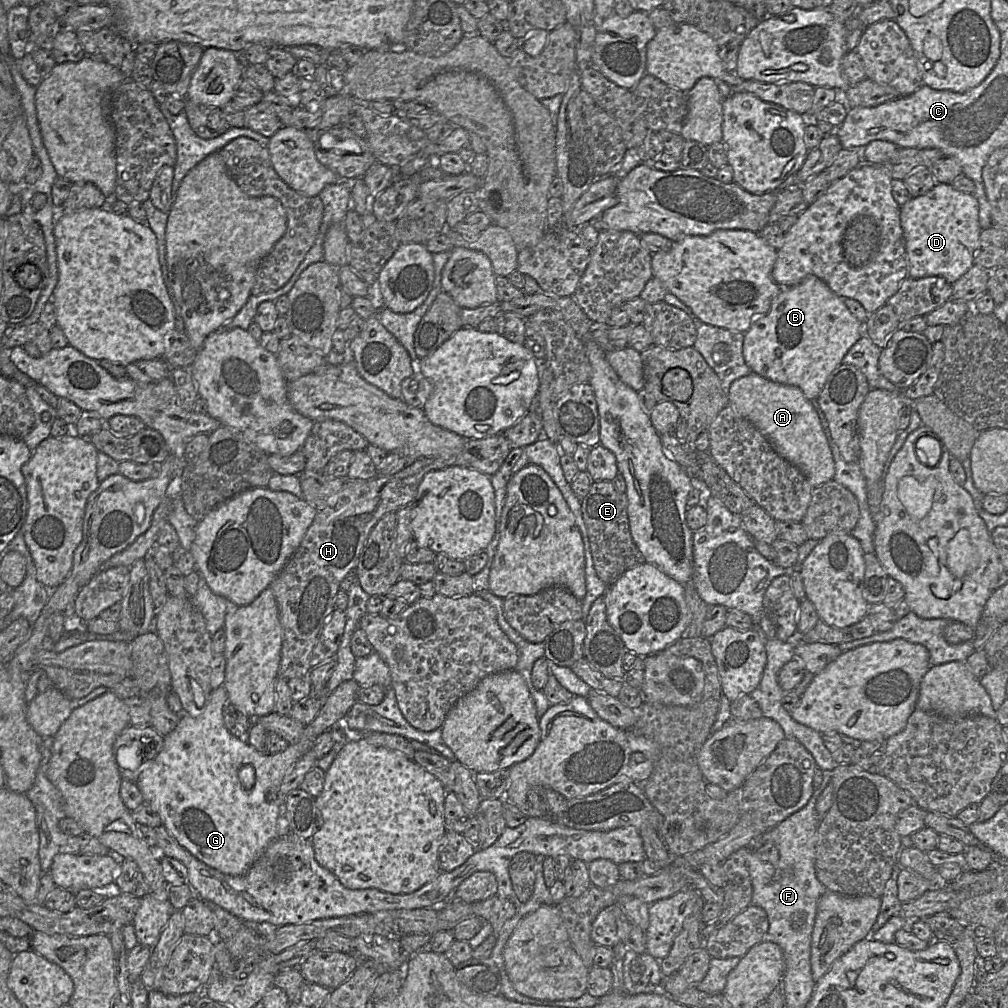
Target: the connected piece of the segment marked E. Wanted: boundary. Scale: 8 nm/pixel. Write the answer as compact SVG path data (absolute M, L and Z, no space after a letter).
M613 481L593 482L589 493L582 499L582 514L588 530L594 568L607 586L613 585L627 570L646 562L631 535L627 495L618 492Z

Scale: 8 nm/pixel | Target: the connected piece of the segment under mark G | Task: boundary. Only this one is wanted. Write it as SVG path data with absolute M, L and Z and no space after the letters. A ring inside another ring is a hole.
M350 679L328 693L316 718L305 726L300 740L277 754L262 754L246 740L239 739L228 731L223 721L223 708L228 700L226 688L221 685L213 689L205 707L201 708L203 713L198 717L184 713L176 728L164 736L162 750L152 760L141 765L141 773L136 784L144 801L160 815L163 826L173 838L198 860L223 874L245 874L274 839L290 832L283 816L283 806L269 802L267 794L269 791L278 791L287 772L312 748L319 735L342 724L348 711L357 701L358 689L357 682ZM246 764L251 764L255 769L255 784L251 790L245 790L238 779L239 769Z

